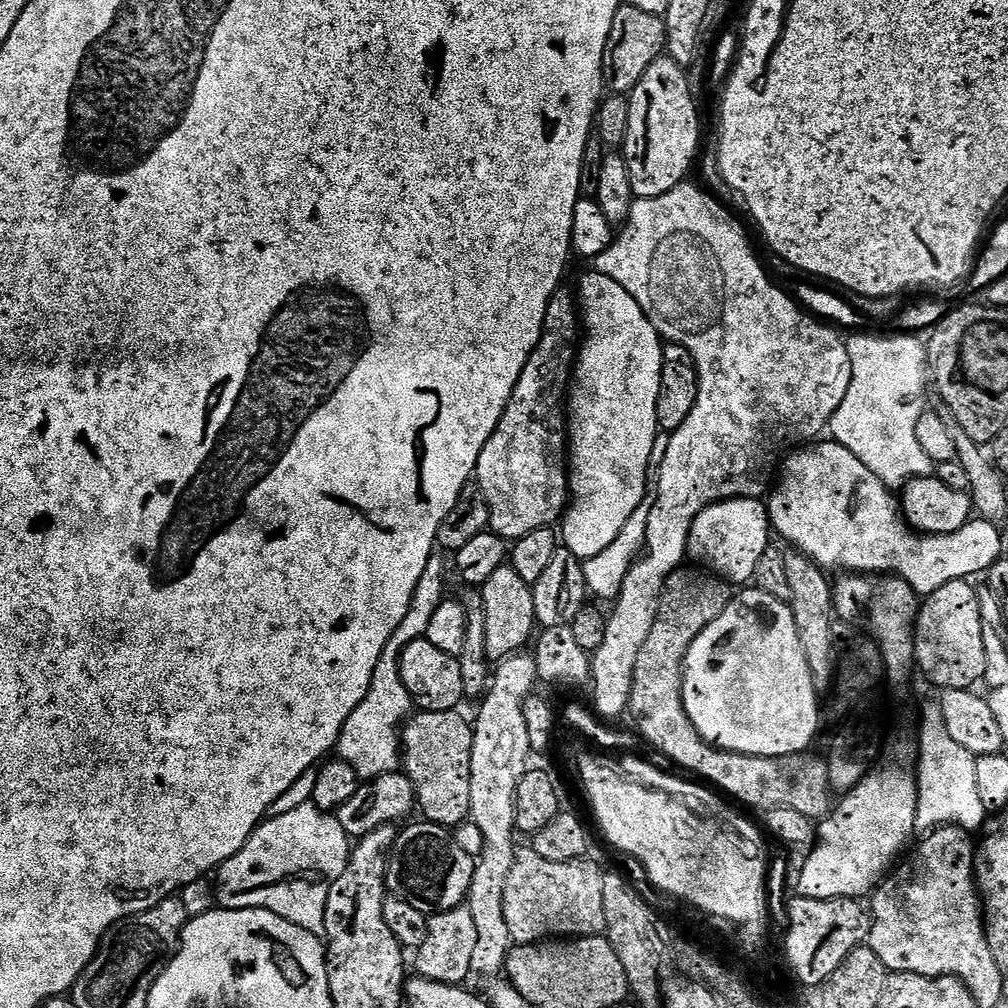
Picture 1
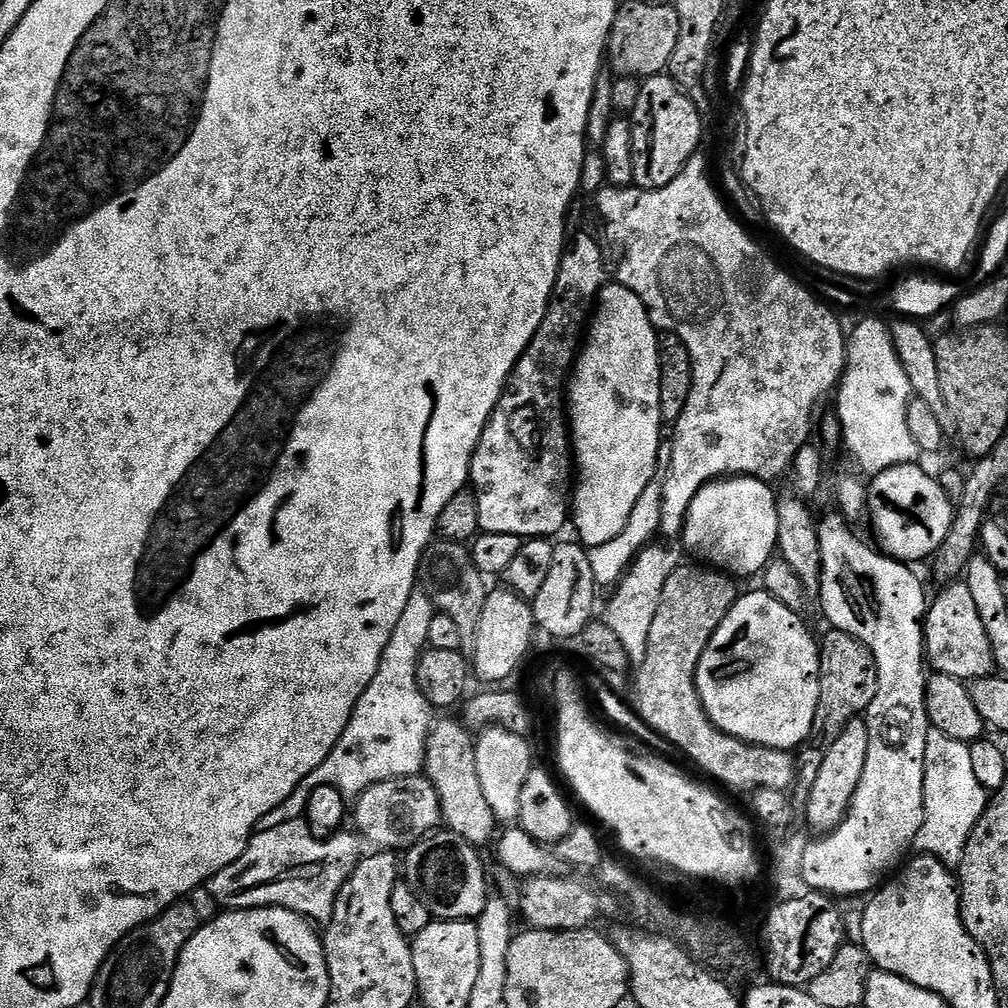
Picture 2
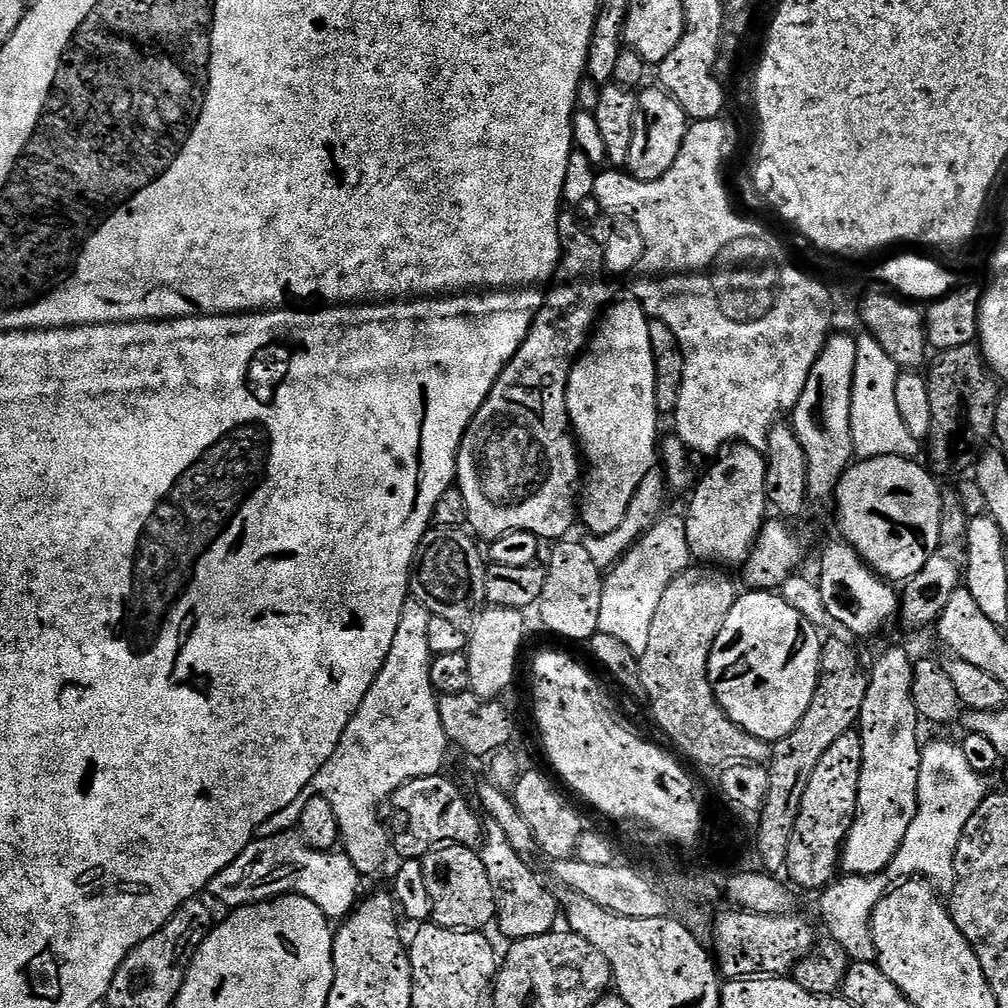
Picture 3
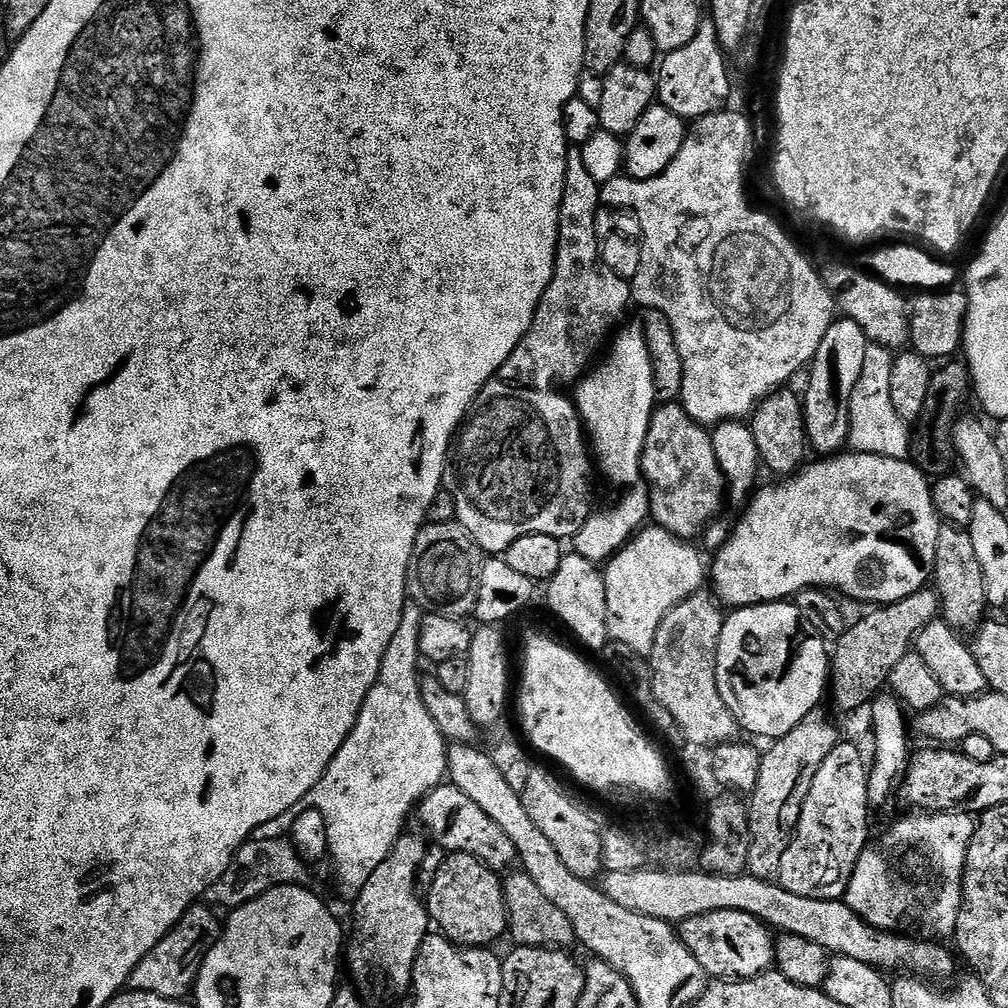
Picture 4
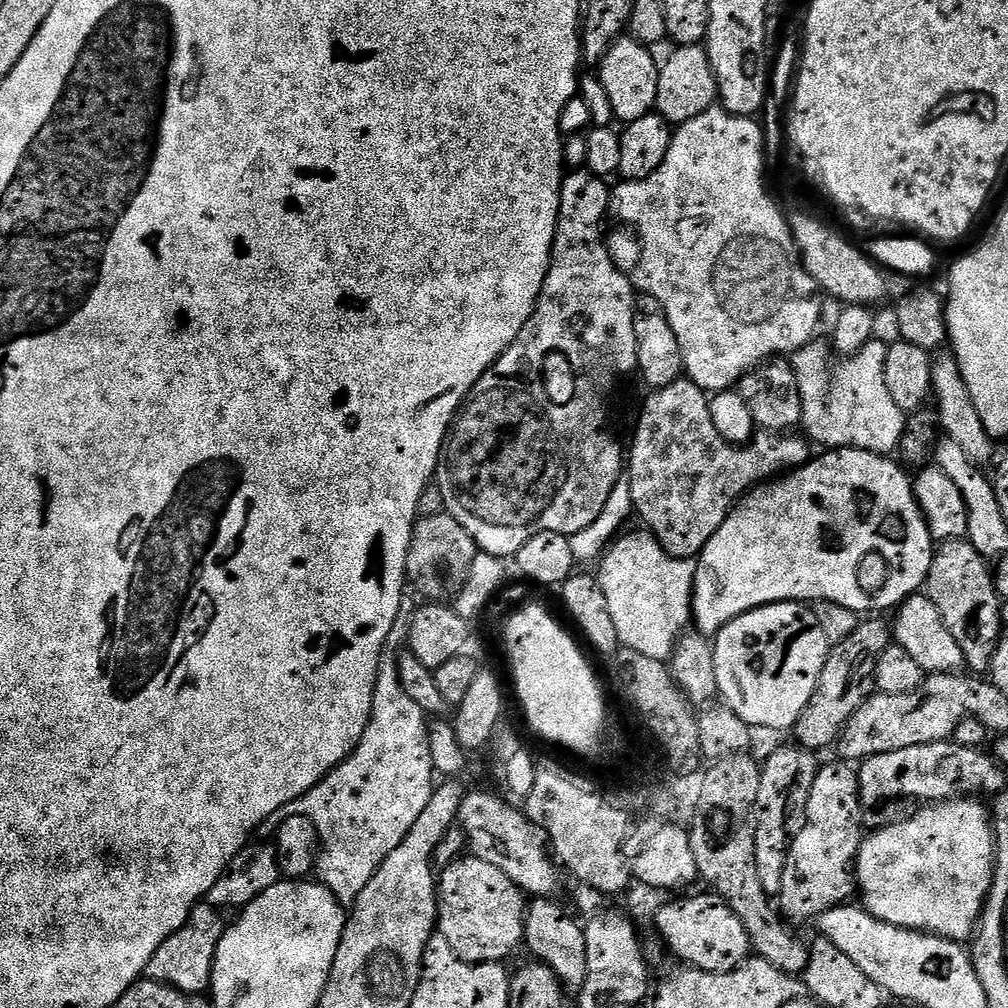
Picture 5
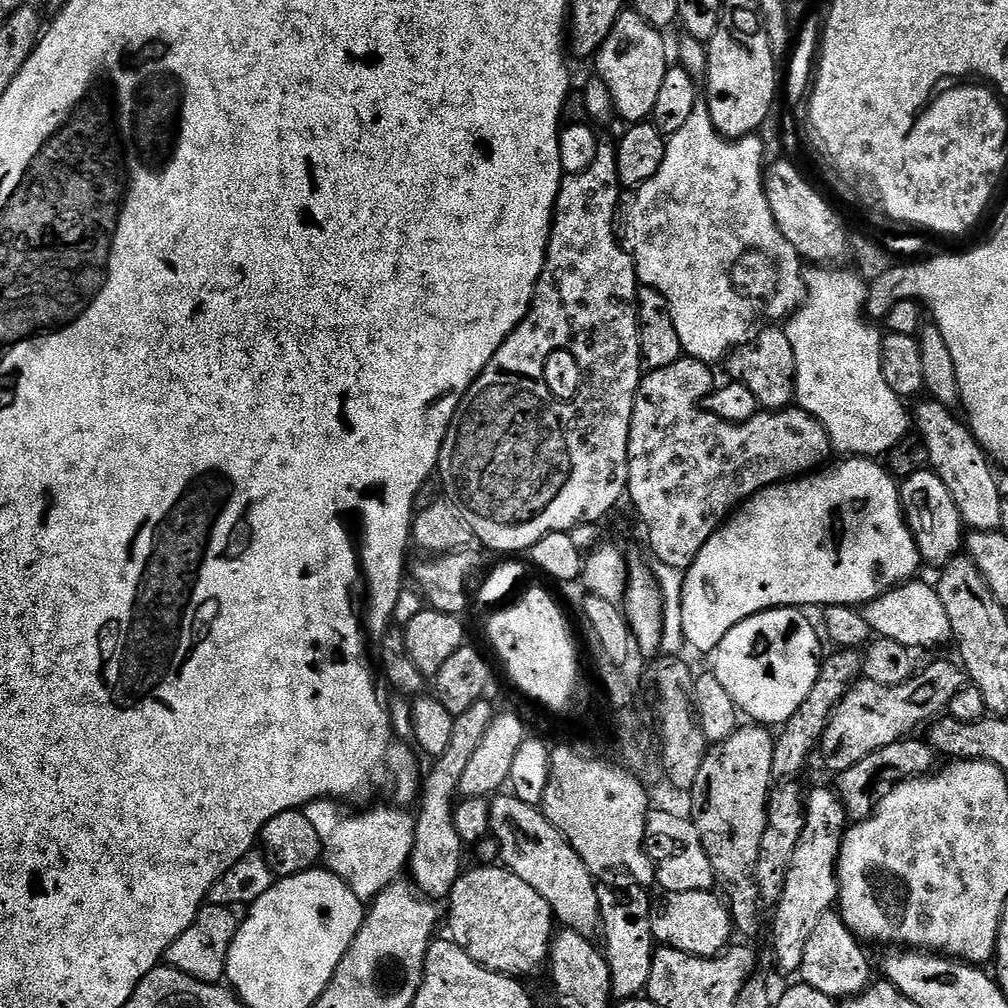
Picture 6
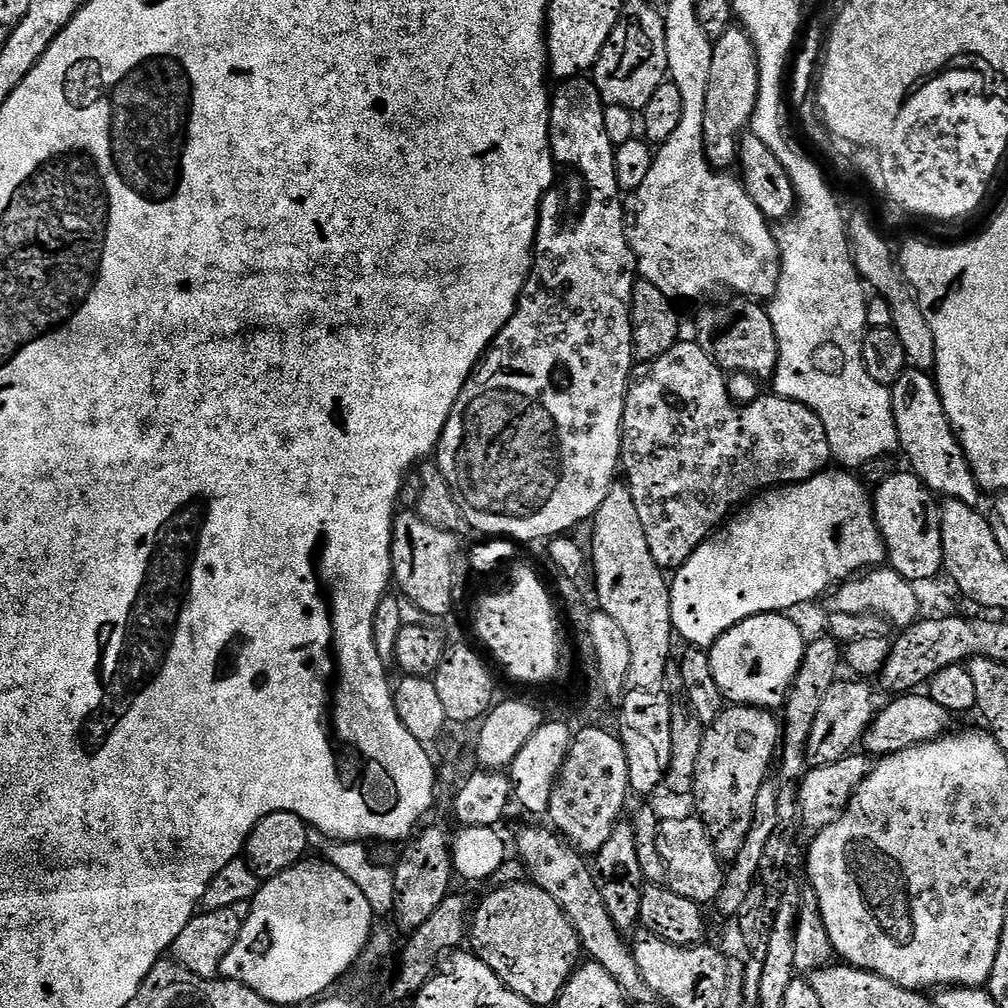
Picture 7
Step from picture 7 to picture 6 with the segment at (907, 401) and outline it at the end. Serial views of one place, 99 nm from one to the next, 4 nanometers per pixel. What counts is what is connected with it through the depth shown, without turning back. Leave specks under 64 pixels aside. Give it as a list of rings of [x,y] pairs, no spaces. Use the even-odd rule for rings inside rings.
[[[924,398],[920,402],[916,412],[914,408],[914,432],[920,435],[918,440],[924,449],[927,467],[936,472],[942,482],[946,482],[946,490],[950,490],[960,517],[969,529],[978,532],[997,531],[1002,525],[1002,498],[1000,481],[995,475],[992,477],[990,457],[972,437],[971,428],[959,415],[952,416],[956,414],[937,400]]]

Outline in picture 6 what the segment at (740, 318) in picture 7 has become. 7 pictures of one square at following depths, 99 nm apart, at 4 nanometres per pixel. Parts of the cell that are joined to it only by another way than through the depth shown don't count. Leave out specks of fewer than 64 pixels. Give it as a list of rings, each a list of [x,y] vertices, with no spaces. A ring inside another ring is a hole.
[[[764,326],[756,336],[756,344],[745,342],[728,353],[722,367],[728,371],[728,380],[746,386],[757,398],[761,409],[769,412],[778,412],[793,403],[796,395],[796,363],[794,362],[794,346],[790,346],[790,338],[787,331],[780,326]]]

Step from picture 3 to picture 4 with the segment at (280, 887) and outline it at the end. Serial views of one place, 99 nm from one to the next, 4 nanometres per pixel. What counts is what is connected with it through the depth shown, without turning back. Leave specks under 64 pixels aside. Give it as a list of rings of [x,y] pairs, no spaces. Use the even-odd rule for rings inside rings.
[[[252,838],[247,844],[243,844],[236,851],[236,857],[230,862],[226,874],[222,874],[222,878],[218,878],[214,886],[210,886],[207,899],[216,908],[235,910],[241,908],[246,902],[258,898],[262,893],[269,892],[271,888],[277,888],[283,884],[303,885],[307,881],[304,879],[307,878],[309,869],[287,839],[260,839]]]

